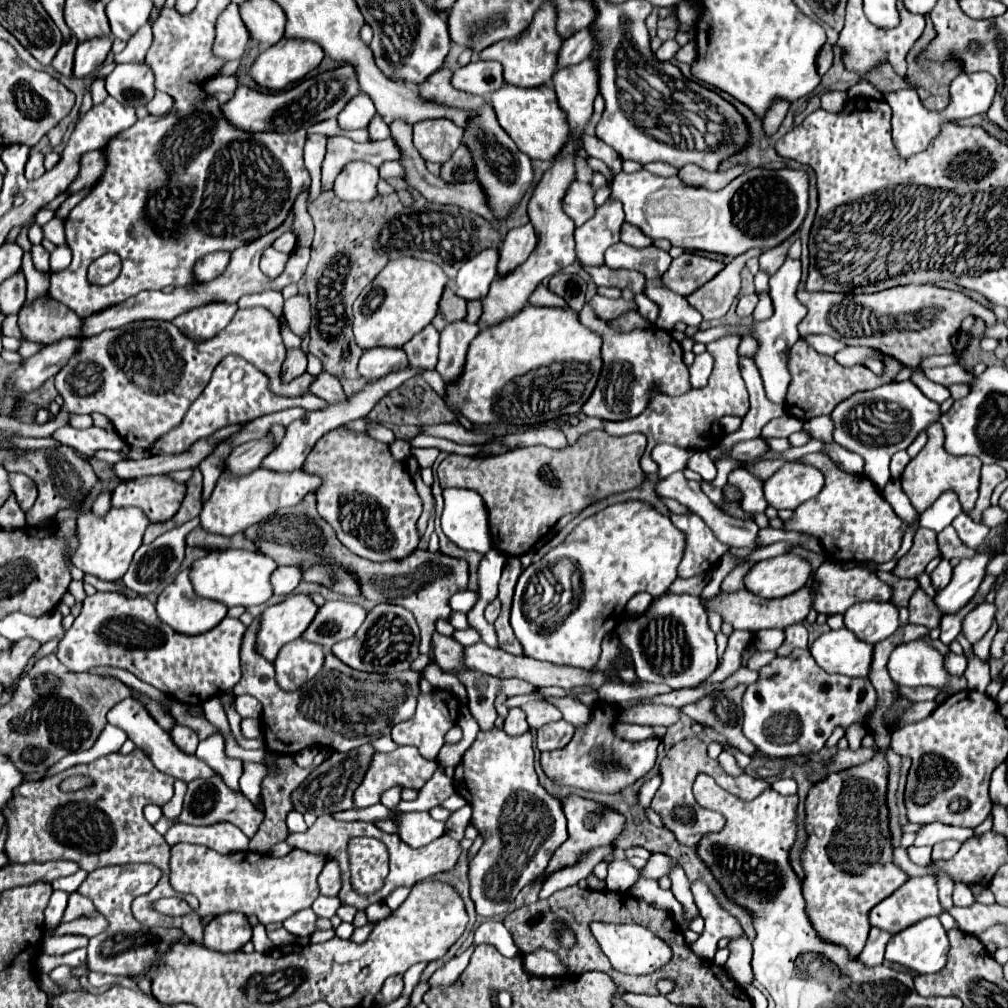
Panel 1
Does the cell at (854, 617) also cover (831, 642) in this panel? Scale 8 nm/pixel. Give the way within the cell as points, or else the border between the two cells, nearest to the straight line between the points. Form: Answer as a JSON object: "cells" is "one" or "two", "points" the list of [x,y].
{"cells":"two","points":[[845,627],[851,630],[858,639],[874,645]]}

